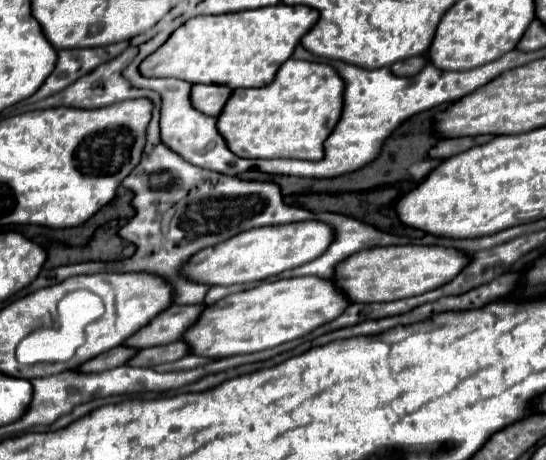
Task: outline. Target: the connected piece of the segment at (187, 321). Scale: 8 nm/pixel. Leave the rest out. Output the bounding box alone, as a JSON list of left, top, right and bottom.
[124,304,206,350]

